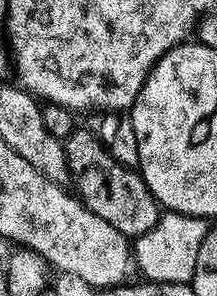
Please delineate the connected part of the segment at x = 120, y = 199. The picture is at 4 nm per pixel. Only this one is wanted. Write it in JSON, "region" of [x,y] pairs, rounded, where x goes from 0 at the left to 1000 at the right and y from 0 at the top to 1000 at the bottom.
{"region":[[[419,436],[336,443],[323,466],[290,473],[290,486],[327,615],[350,615],[346,655],[415,706],[415,720],[470,733],[470,747],[525,760],[544,787],[594,801],[631,801],[710,774],[747,703],[710,652],[691,652],[641,574],[525,544],[525,530],[507,530],[461,466]]]}

